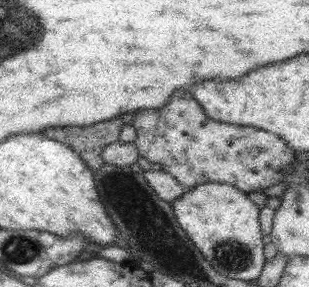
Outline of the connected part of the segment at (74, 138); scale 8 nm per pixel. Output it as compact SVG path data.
M113 117L94 125L80 127L66 125L42 131L48 139L54 139L71 147L90 168L100 169L105 163L101 153L105 145L118 141L123 123L121 118Z

